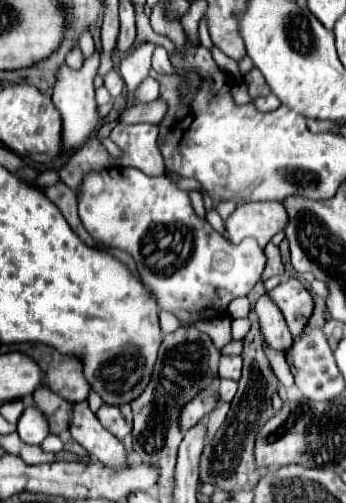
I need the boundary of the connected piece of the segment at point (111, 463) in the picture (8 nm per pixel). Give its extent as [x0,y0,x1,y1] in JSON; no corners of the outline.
[69,401,127,467]

